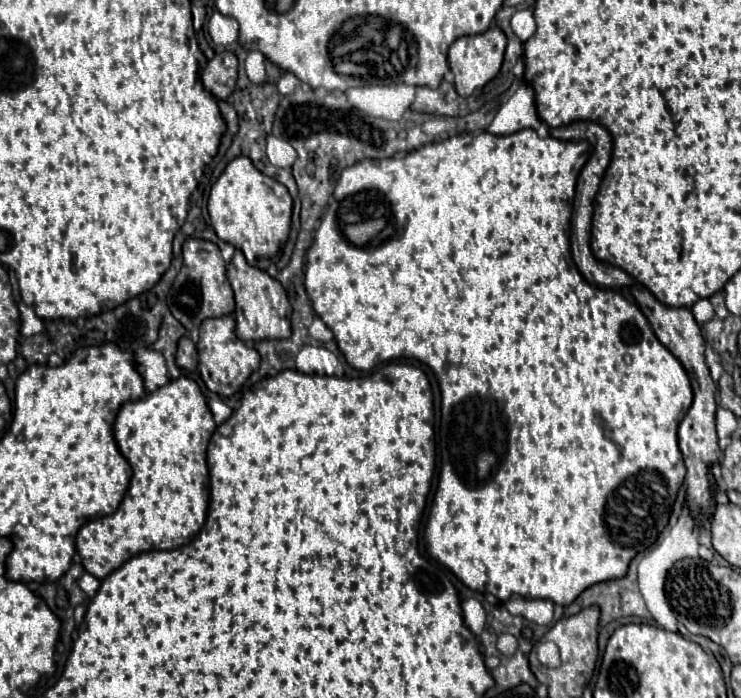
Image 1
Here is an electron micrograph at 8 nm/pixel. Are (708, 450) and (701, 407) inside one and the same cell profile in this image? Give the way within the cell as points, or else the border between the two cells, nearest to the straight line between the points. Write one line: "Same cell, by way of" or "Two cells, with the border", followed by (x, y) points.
Same cell, by way of (708, 433), (701, 418)

